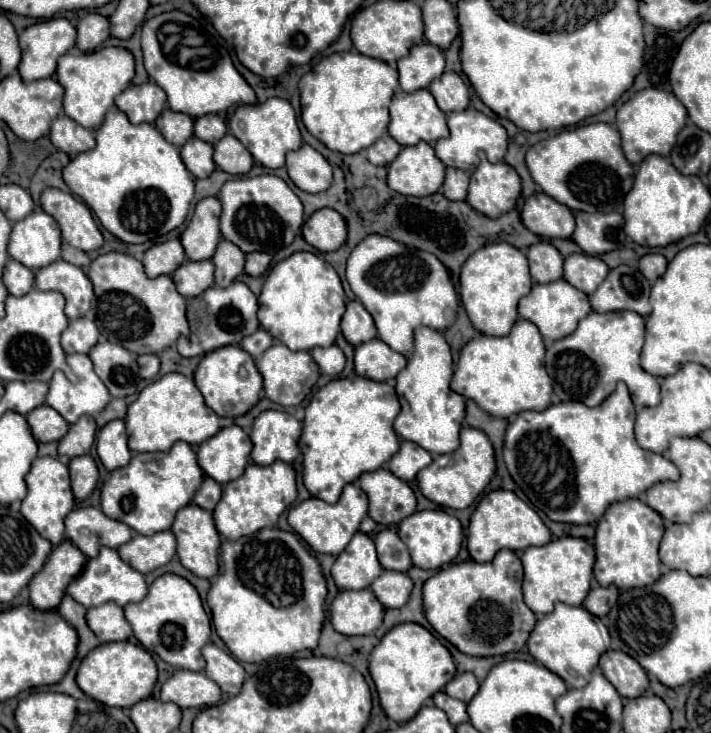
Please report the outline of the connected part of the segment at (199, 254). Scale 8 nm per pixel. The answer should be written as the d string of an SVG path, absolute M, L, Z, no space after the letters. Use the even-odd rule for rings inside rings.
M207 197L197 203L189 225L181 233L181 245L189 261L205 261L215 253L215 245L221 241L219 213L221 205L217 197Z

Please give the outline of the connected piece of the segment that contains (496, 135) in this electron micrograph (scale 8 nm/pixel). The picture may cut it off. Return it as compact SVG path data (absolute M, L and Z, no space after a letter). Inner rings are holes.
M467 107L465 111L459 113L449 113L447 115L447 127L449 127L449 137L439 139L435 143L435 155L443 161L445 167L455 167L471 173L481 157L487 157L489 163L499 163L503 161L507 153L507 131L481 111L475 111L473 107Z

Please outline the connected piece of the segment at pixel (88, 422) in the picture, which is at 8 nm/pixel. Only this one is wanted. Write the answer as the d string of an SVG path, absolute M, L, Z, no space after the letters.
M81 417L75 425L69 427L67 435L59 441L59 455L65 455L69 459L87 455L93 445L95 429L97 425L93 417Z

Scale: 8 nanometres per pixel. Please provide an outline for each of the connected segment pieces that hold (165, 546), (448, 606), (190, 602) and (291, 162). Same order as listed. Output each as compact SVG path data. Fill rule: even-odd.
M161 531L151 537L135 535L131 541L117 549L119 557L131 565L135 571L147 575L157 567L167 565L175 555L175 535L171 531Z
M501 549L493 561L463 561L439 569L423 585L423 607L429 625L471 657L495 657L517 653L529 639L537 619L521 593L523 565L519 557Z
M165 573L157 577L151 583L145 599L137 603L129 603L125 607L125 619L129 621L137 641L147 651L159 655L165 663L189 671L205 669L201 647L209 641L211 621L203 609L197 589L187 579L173 573Z
M311 145L289 151L285 167L291 181L305 193L321 193L331 185L333 179L331 165Z

